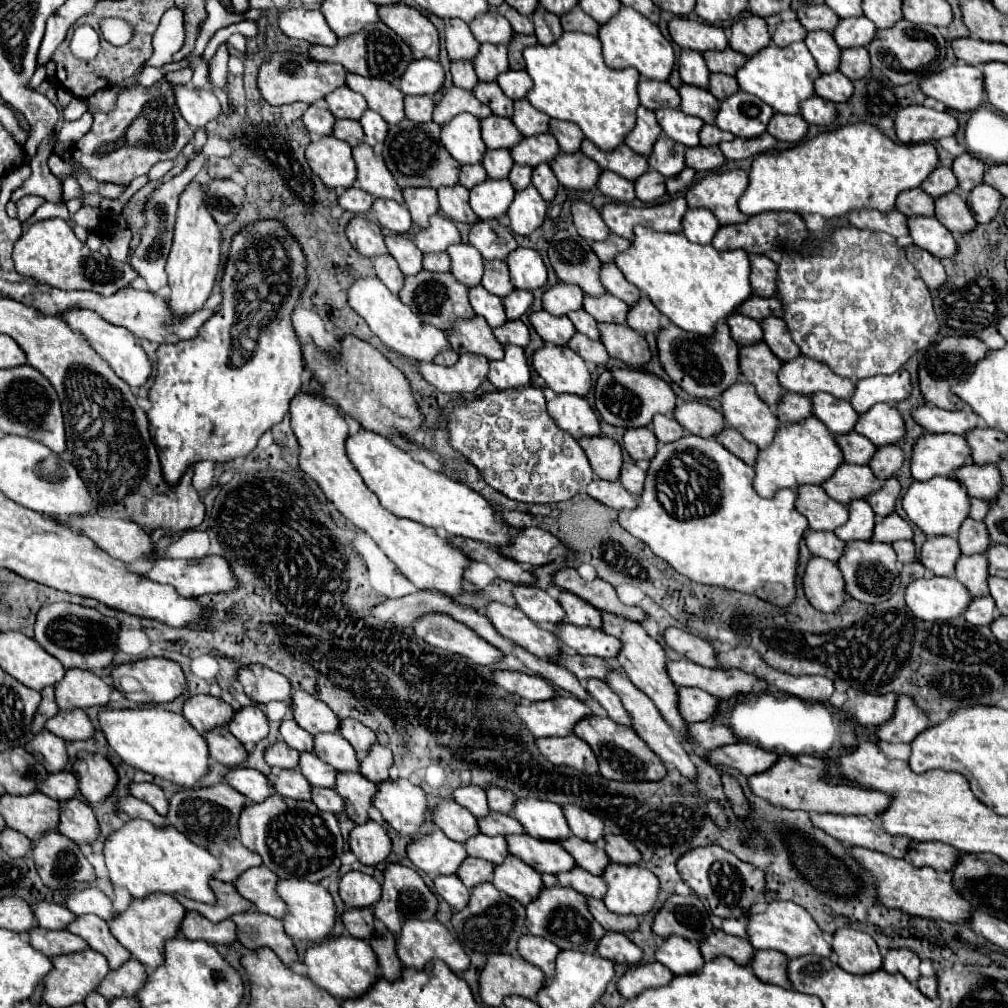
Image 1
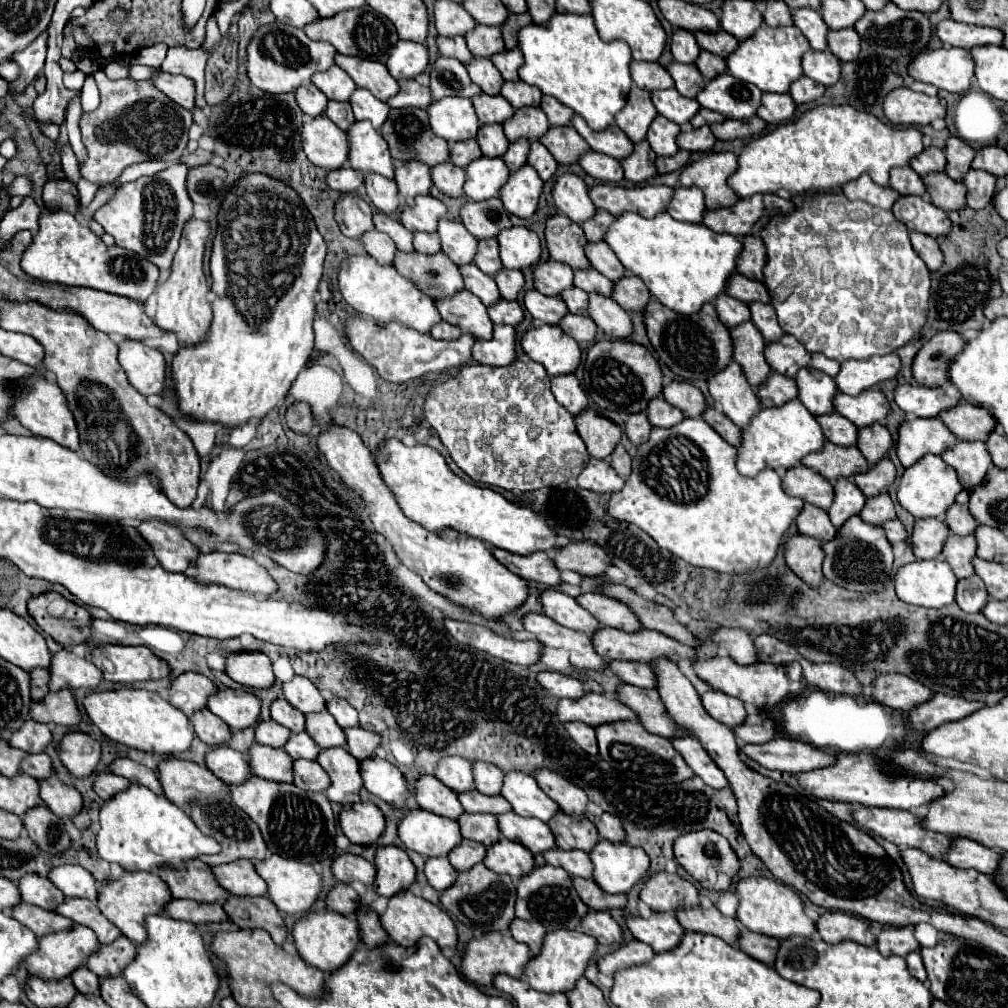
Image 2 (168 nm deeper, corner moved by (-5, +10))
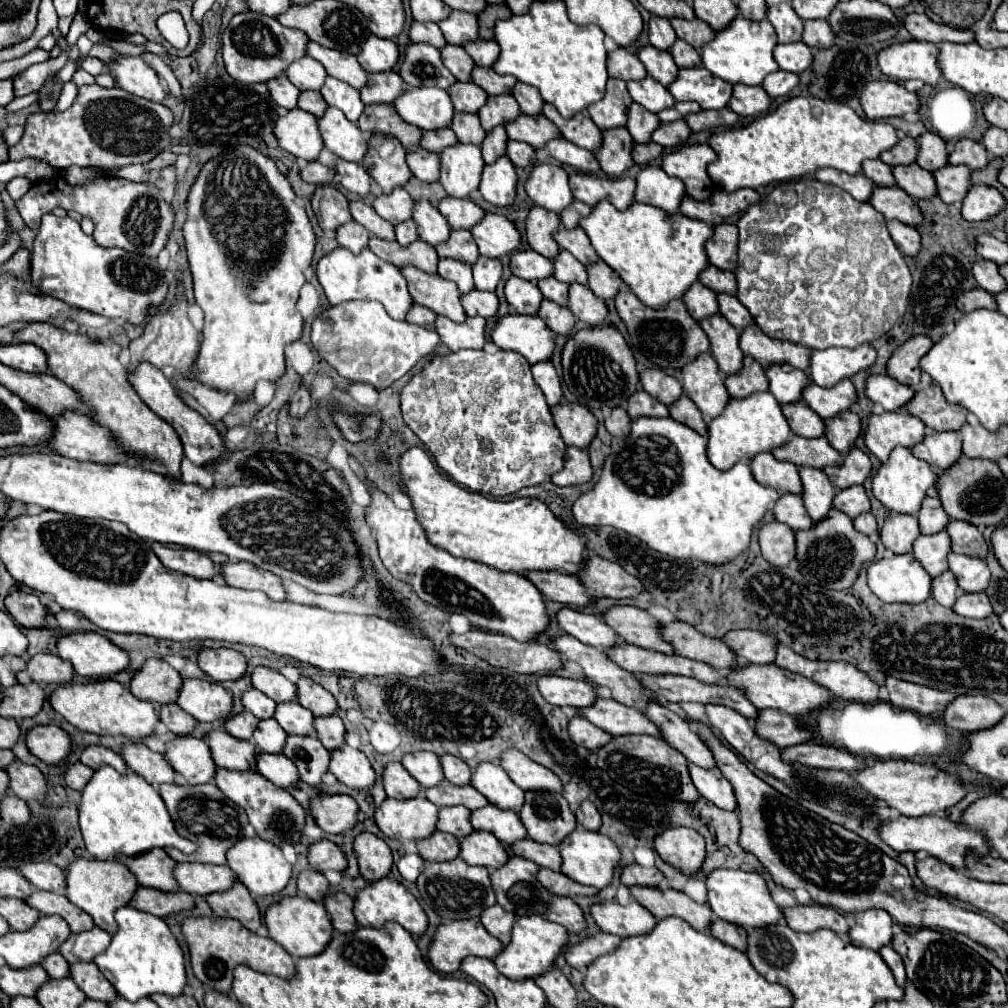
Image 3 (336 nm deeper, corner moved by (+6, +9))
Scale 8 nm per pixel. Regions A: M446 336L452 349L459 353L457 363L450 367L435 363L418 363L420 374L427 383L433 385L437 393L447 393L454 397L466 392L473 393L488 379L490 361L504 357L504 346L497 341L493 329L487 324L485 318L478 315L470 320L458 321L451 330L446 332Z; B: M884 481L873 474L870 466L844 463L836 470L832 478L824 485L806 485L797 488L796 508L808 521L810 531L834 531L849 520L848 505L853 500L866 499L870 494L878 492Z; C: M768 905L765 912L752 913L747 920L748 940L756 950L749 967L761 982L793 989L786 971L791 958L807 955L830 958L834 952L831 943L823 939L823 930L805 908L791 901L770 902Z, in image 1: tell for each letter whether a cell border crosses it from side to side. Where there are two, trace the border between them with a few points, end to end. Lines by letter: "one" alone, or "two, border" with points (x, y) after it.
A: two, border (459, 353), (477, 353), (489, 361)
B: two, border (822, 486), (830, 497), (847, 507)
C: two, border (756, 951), (759, 949), (777, 949), (789, 959)

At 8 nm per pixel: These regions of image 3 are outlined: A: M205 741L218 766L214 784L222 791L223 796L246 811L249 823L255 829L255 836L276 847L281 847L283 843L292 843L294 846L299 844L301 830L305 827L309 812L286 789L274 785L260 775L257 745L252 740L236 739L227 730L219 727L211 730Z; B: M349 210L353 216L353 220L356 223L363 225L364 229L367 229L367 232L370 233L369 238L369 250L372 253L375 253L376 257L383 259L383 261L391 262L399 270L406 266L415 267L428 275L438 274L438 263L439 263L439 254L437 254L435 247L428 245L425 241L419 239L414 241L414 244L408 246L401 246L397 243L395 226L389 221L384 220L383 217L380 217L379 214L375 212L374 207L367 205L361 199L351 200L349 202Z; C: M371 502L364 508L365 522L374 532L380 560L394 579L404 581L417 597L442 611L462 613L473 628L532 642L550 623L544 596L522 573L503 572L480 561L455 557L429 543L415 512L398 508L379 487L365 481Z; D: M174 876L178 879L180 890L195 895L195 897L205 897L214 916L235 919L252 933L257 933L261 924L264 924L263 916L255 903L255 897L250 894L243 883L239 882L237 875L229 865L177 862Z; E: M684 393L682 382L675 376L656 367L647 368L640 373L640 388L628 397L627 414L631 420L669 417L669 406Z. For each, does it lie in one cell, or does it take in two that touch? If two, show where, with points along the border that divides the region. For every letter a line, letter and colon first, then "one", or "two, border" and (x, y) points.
A: two, border (218, 768), (238, 770), (257, 772)
B: two, border (370, 236), (378, 236), (384, 240), (396, 240)
C: one
D: two, border (238, 880), (226, 891), (212, 892), (205, 897)
E: two, border (640, 388), (642, 387), (654, 398), (668, 406)

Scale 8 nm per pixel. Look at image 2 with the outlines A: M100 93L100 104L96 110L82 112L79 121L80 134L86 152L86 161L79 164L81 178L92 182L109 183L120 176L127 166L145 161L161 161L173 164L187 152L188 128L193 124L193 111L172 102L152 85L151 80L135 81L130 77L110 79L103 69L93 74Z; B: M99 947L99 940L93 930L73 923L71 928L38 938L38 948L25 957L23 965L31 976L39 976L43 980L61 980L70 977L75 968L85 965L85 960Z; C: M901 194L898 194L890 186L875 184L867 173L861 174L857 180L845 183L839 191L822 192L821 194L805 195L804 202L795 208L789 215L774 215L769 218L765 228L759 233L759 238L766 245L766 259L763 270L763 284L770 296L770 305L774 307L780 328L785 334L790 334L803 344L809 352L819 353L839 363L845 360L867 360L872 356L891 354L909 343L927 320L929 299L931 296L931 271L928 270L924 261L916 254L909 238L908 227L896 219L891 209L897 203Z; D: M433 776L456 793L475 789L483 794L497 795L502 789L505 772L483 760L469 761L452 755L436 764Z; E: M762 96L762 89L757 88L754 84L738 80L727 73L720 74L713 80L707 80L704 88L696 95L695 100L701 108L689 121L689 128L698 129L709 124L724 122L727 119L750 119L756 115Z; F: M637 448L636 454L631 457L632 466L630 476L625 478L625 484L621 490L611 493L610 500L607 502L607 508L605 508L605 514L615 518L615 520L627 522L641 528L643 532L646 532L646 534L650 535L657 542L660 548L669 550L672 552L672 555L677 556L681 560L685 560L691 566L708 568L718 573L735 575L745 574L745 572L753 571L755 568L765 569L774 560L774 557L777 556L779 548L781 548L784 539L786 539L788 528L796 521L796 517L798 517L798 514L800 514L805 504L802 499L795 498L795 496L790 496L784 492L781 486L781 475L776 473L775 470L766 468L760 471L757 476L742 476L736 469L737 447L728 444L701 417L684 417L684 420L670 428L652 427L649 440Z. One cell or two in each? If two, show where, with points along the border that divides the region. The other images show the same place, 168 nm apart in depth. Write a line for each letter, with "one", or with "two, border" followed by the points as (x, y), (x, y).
A: one
B: one
C: two, border (840, 189), (852, 199), (861, 199), (890, 211)
D: two, border (471, 761), (470, 769), (474, 788)
E: two, border (701, 107), (718, 111), (726, 119)
F: one

